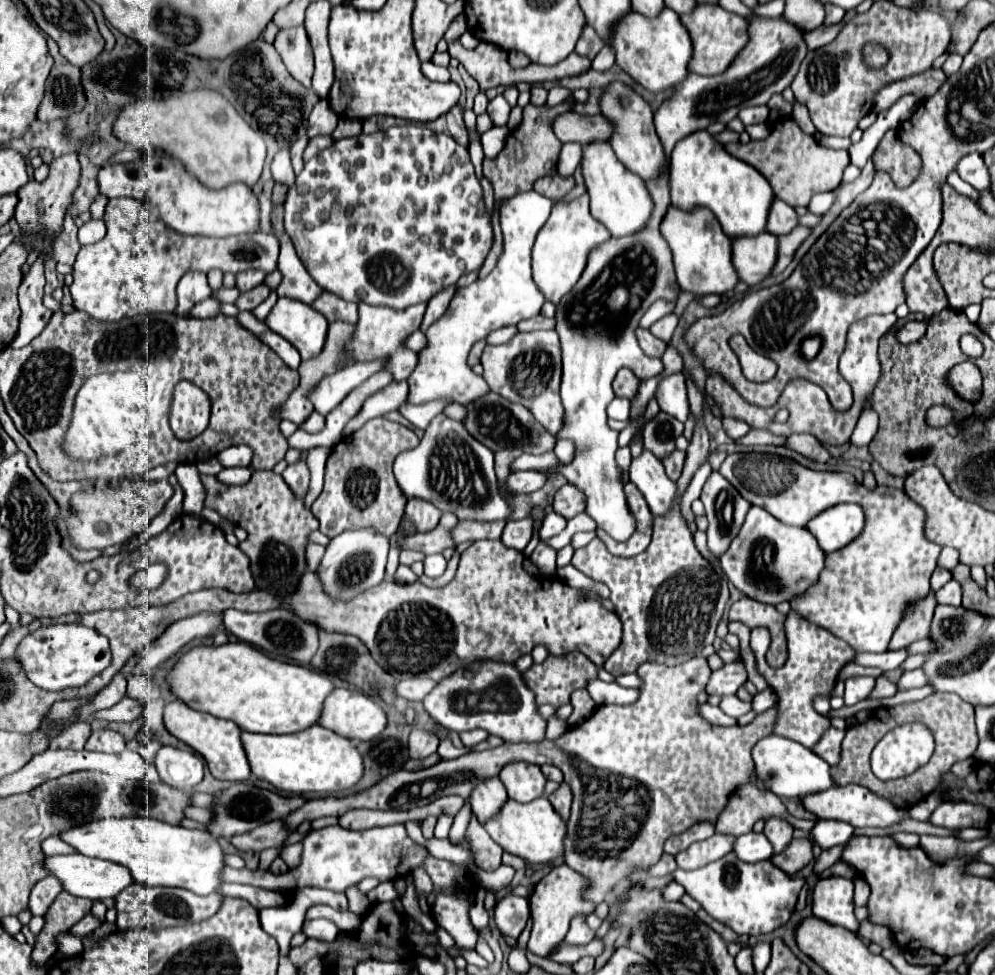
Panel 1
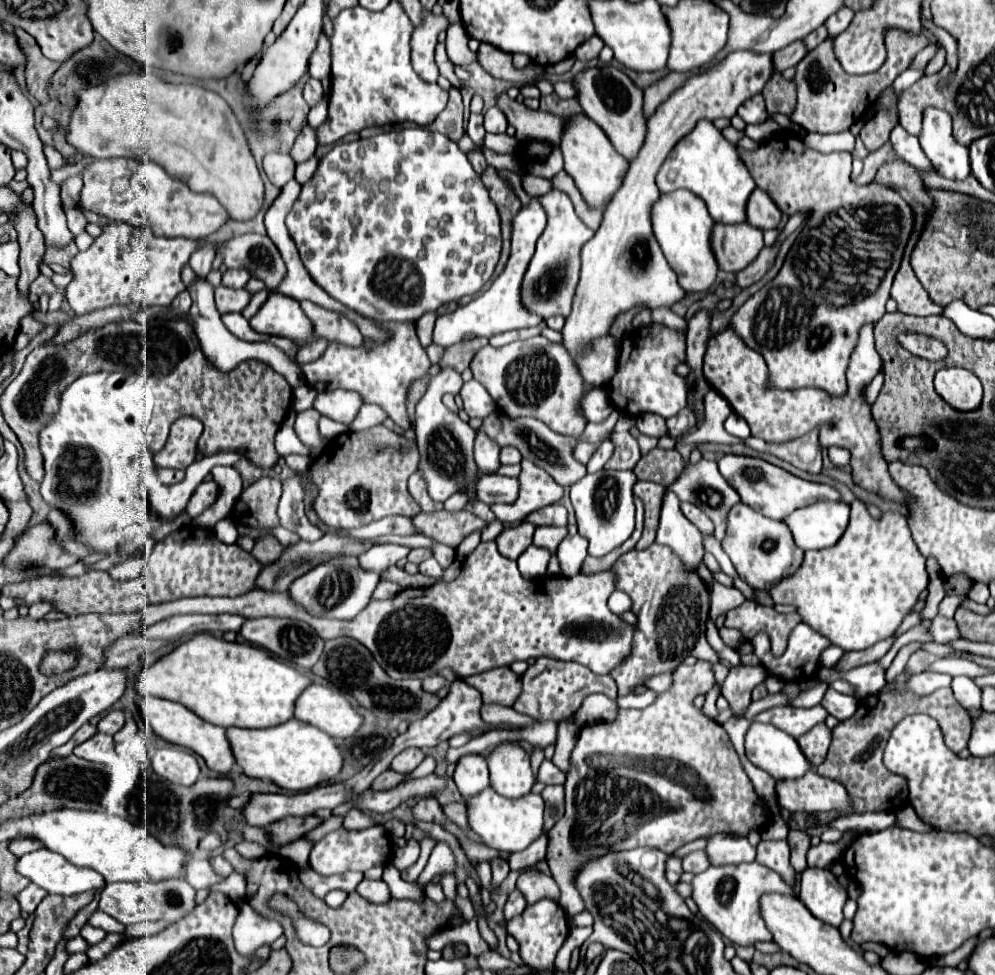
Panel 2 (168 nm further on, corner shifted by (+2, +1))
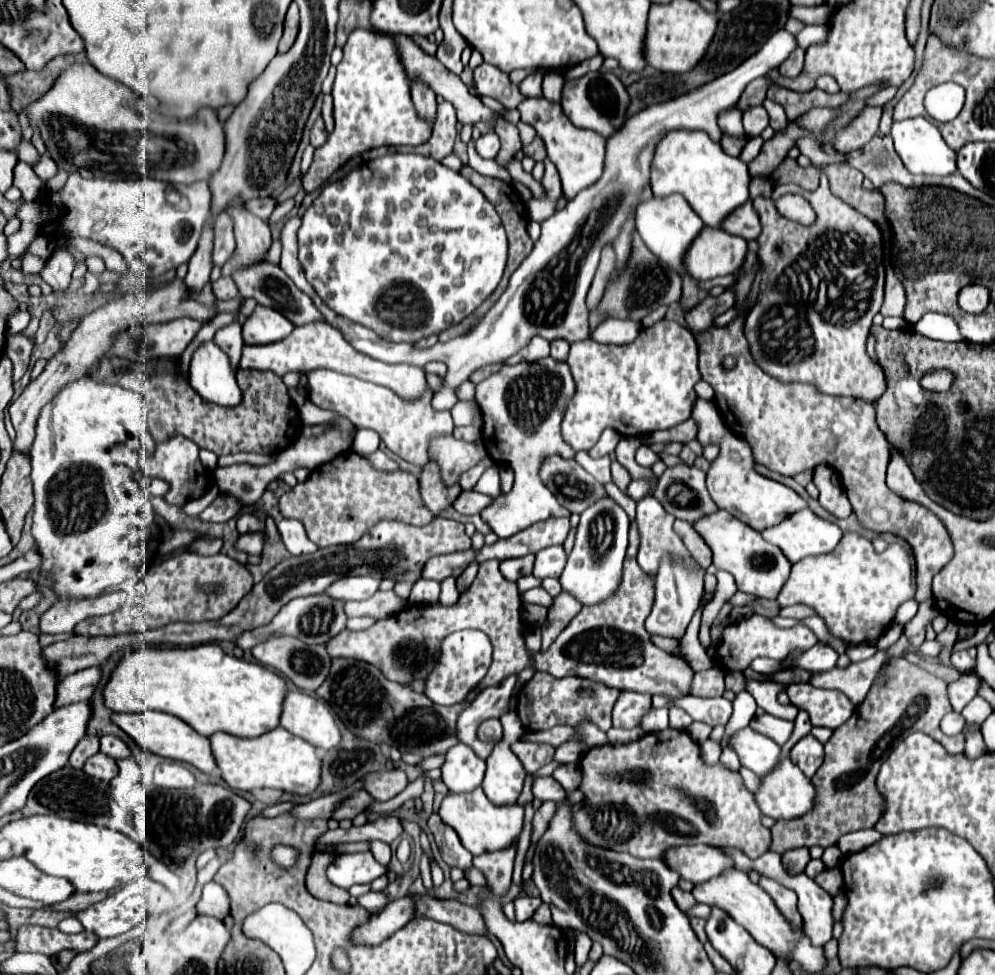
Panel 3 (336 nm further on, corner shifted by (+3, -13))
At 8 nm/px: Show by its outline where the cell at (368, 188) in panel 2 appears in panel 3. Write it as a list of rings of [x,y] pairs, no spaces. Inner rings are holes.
[[[386,154],[376,160],[364,162],[356,168],[352,168],[344,178],[330,182],[322,188],[320,196],[314,200],[314,204],[304,212],[302,224],[298,230],[298,260],[306,272],[308,282],[316,290],[316,294],[340,316],[358,322],[370,330],[374,330],[380,338],[390,342],[420,342],[422,338],[428,338],[430,334],[440,334],[448,326],[464,320],[468,314],[472,314],[498,286],[504,266],[506,266],[506,232],[500,224],[500,216],[496,214],[494,206],[484,198],[484,194],[472,186],[460,172],[450,170],[442,162],[422,156],[422,154]]]

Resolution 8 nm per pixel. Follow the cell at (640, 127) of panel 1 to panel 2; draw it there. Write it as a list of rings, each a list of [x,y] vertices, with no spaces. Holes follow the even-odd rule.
[[[603,64],[581,70],[573,78],[575,96],[583,108],[583,114],[589,116],[595,124],[599,124],[619,154],[623,154],[627,160],[633,160],[643,146],[647,126],[643,116],[643,92],[631,82],[631,78],[617,70],[615,66]]]

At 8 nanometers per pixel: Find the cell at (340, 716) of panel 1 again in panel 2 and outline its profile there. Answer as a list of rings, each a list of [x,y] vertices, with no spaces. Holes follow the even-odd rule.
[[[309,684],[309,688],[305,688],[297,698],[293,716],[317,726],[331,738],[351,738],[363,720],[341,690],[323,684]]]

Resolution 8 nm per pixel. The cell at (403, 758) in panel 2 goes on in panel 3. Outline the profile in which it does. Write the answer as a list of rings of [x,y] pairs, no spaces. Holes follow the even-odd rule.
[[[394,768],[394,770],[380,770],[364,776],[364,788],[380,802],[394,798],[408,786],[408,776]]]

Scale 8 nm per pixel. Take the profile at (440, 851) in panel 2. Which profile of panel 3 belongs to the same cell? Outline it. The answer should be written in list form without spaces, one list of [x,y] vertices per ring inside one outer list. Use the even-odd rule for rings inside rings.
[[[404,896],[388,904],[384,912],[378,916],[370,916],[366,926],[360,926],[356,934],[352,934],[354,944],[366,944],[374,946],[380,944],[384,938],[392,936],[396,930],[400,930],[404,924],[408,924],[416,914],[416,902],[412,896]]]

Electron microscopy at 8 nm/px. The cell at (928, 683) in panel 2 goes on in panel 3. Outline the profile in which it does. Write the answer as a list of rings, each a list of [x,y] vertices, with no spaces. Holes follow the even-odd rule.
[[[962,674],[956,682],[948,684],[948,698],[954,712],[960,712],[968,704],[968,700],[976,696],[976,688],[978,688],[978,678],[974,674]]]

